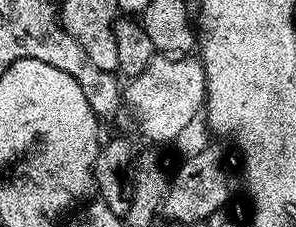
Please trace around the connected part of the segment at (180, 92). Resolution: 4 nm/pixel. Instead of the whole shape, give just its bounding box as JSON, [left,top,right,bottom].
[123,54,206,143]

